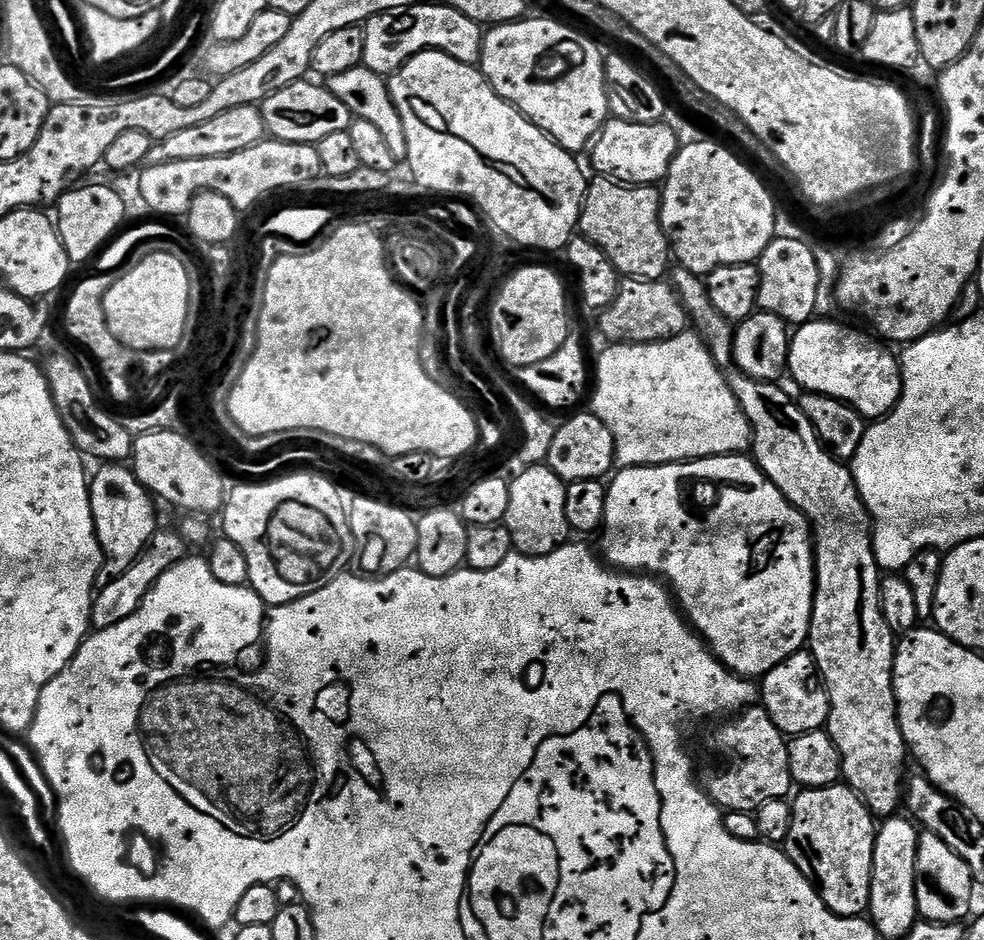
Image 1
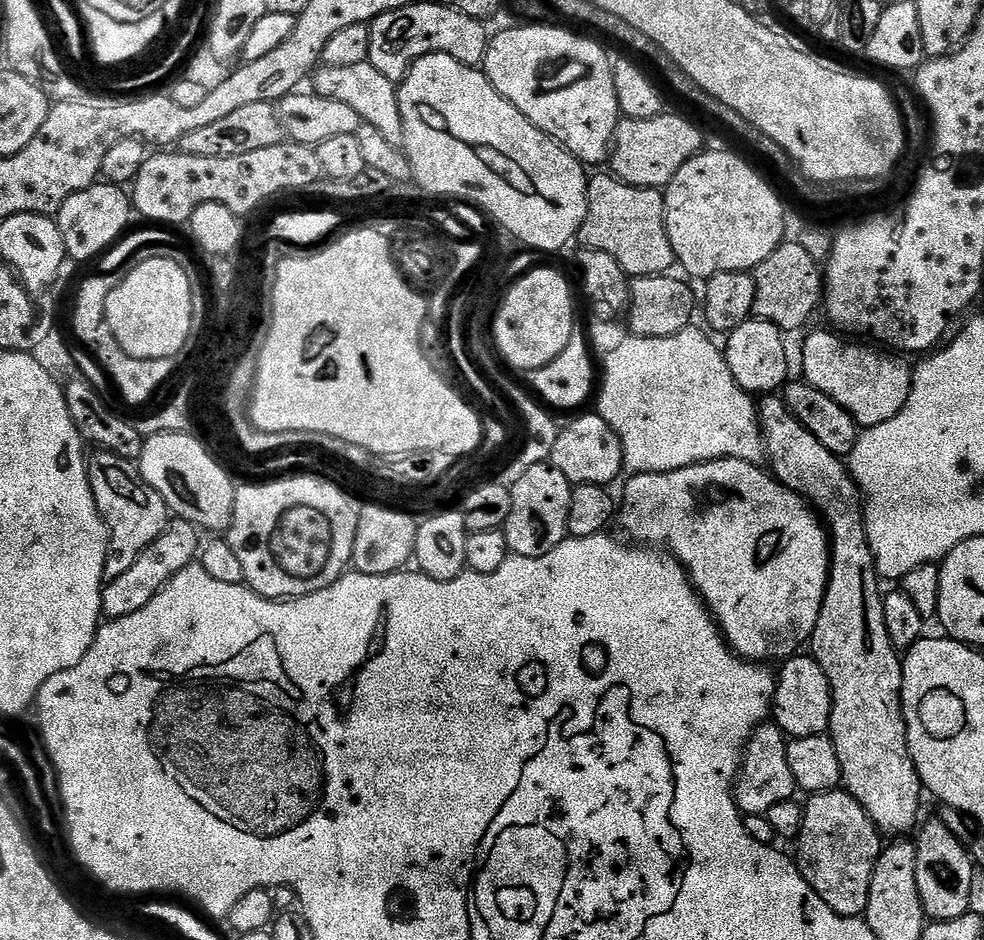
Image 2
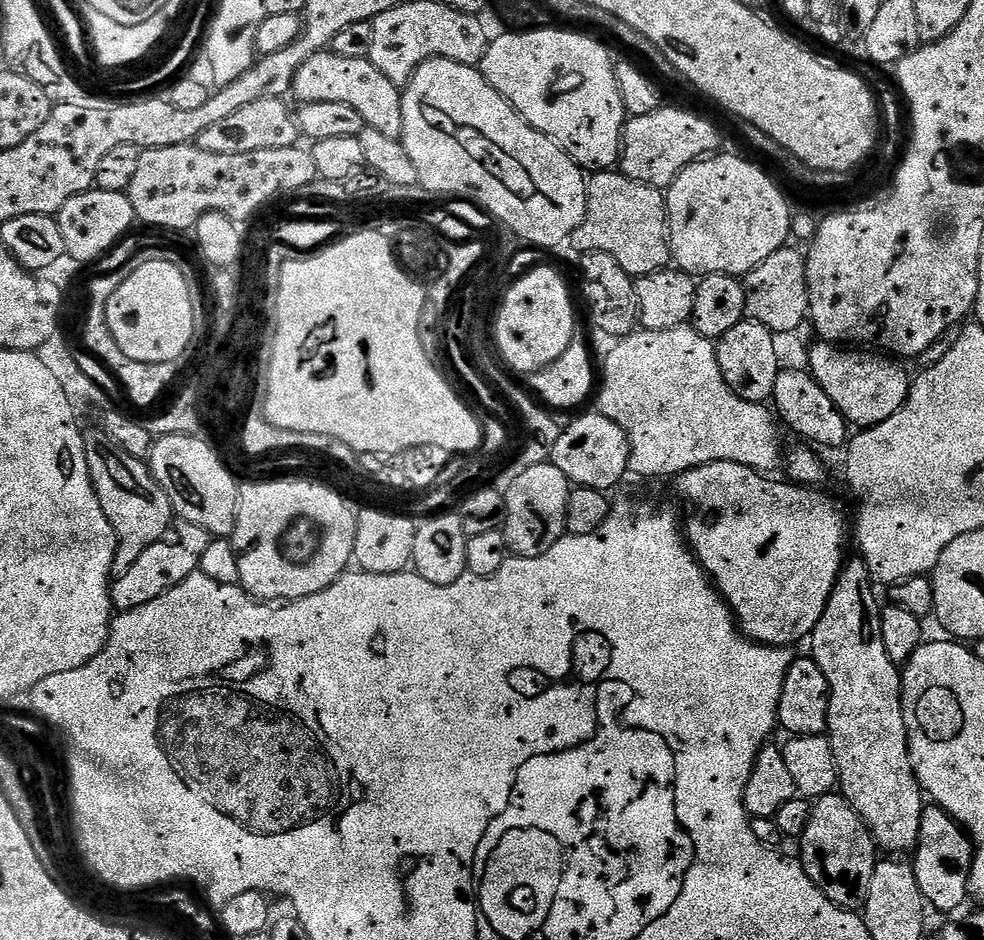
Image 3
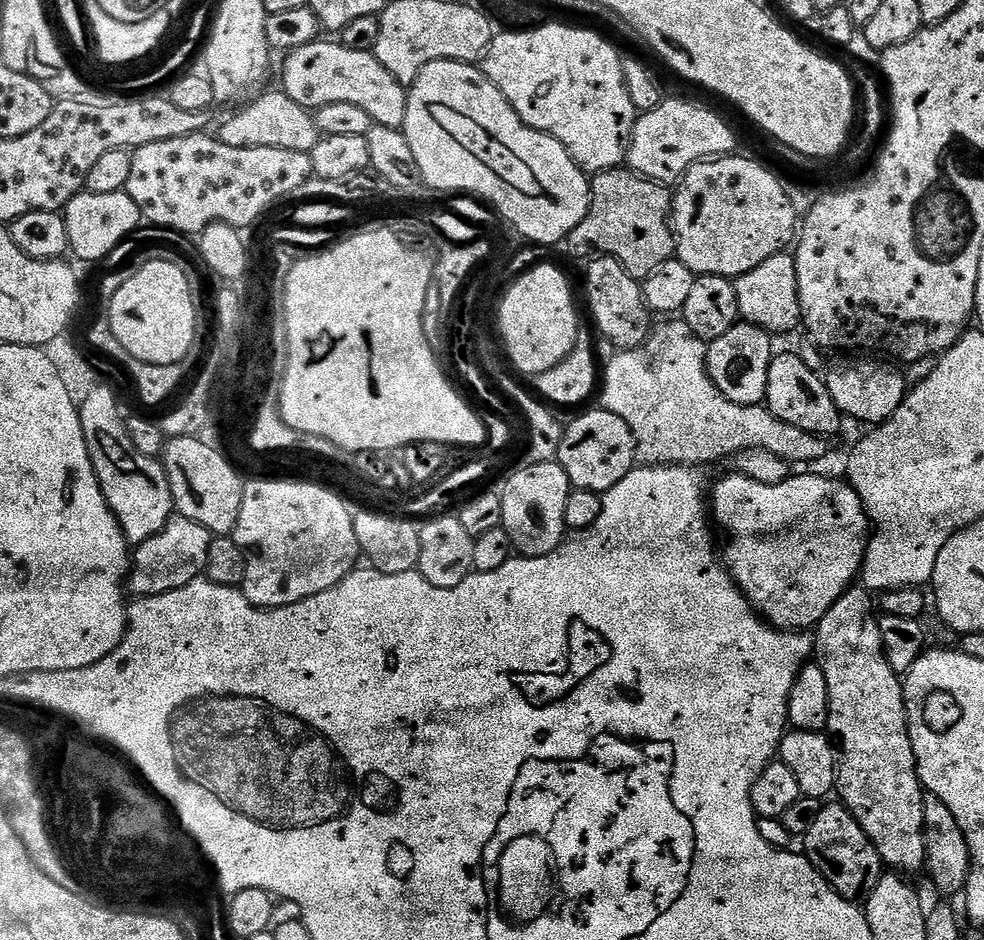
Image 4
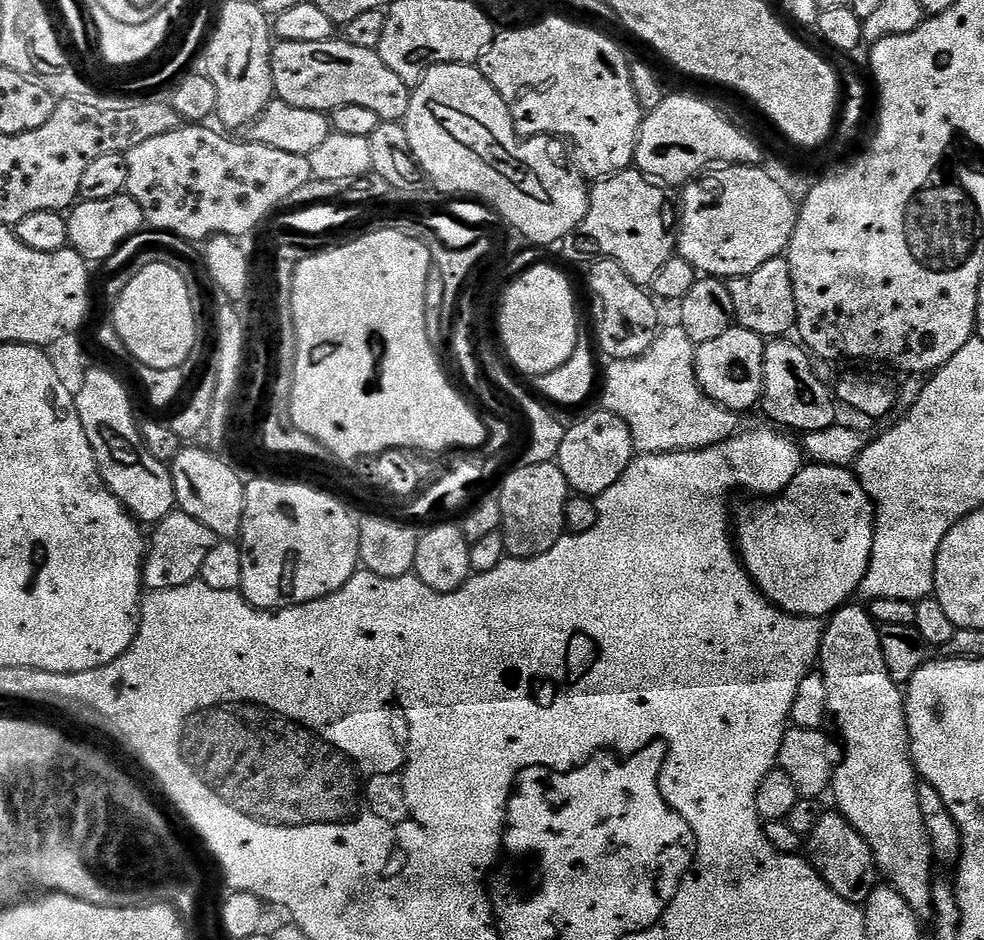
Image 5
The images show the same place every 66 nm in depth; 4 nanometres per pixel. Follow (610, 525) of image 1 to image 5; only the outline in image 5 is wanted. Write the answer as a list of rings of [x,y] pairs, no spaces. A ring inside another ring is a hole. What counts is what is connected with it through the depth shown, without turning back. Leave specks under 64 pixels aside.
[[[813,462],[805,463],[804,467],[786,486],[786,490],[779,496],[769,499],[761,508],[744,508],[734,516],[734,543],[740,558],[740,563],[744,569],[752,576],[756,587],[770,603],[778,605],[783,612],[788,612],[791,616],[814,616],[817,618],[831,617],[832,613],[844,607],[859,593],[860,584],[866,578],[866,570],[870,566],[870,554],[874,550],[874,534],[876,533],[876,508],[872,504],[872,499],[862,490],[860,479],[856,477],[855,471],[847,467],[838,465],[824,465]]]

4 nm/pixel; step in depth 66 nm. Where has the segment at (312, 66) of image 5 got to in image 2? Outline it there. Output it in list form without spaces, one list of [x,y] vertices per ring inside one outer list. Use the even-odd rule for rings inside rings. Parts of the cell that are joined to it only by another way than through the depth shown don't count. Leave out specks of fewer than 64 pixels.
[[[324,64],[317,67],[311,77],[311,91],[322,98],[334,98],[334,102],[346,102],[346,106],[358,110],[363,123],[374,126],[386,139],[398,145],[404,143],[404,123],[402,122],[402,110],[400,109],[400,93],[397,85],[382,70],[374,65],[358,64],[356,66],[330,66]]]

